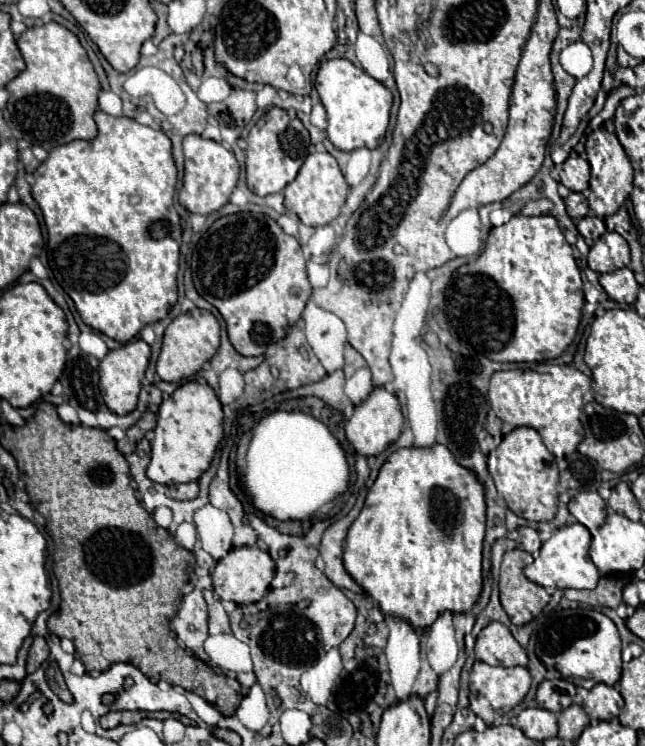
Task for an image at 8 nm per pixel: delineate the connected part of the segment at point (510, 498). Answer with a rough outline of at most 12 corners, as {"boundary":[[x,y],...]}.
{"boundary":[[536,429],[504,435],[488,455],[518,517],[554,519],[558,467]]}

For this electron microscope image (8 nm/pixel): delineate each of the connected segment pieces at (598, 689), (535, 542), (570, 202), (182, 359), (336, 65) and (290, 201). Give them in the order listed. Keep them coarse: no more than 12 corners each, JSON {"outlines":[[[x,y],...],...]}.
{"outlines":[[[594,685],[584,709],[590,719],[610,721],[624,707],[610,685]],[[520,527],[520,547],[536,555],[542,541],[532,527]],[[570,193],[566,211],[572,219],[582,219],[590,213],[582,193]],[[206,309],[178,315],[164,331],[156,373],[192,377],[220,347]],[[348,59],[322,61],[316,91],[342,151],[384,139],[392,93]],[[324,146],[309,147],[284,205],[328,225],[350,187]]]}

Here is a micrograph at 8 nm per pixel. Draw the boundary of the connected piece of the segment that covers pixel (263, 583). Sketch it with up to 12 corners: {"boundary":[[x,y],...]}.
{"boundary":[[236,547],[216,563],[214,593],[244,605],[260,601],[274,559]]}

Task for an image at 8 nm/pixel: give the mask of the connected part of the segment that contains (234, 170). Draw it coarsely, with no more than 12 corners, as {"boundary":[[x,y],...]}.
{"boundary":[[184,139],[180,203],[212,215],[230,201],[238,161],[222,143]]}

